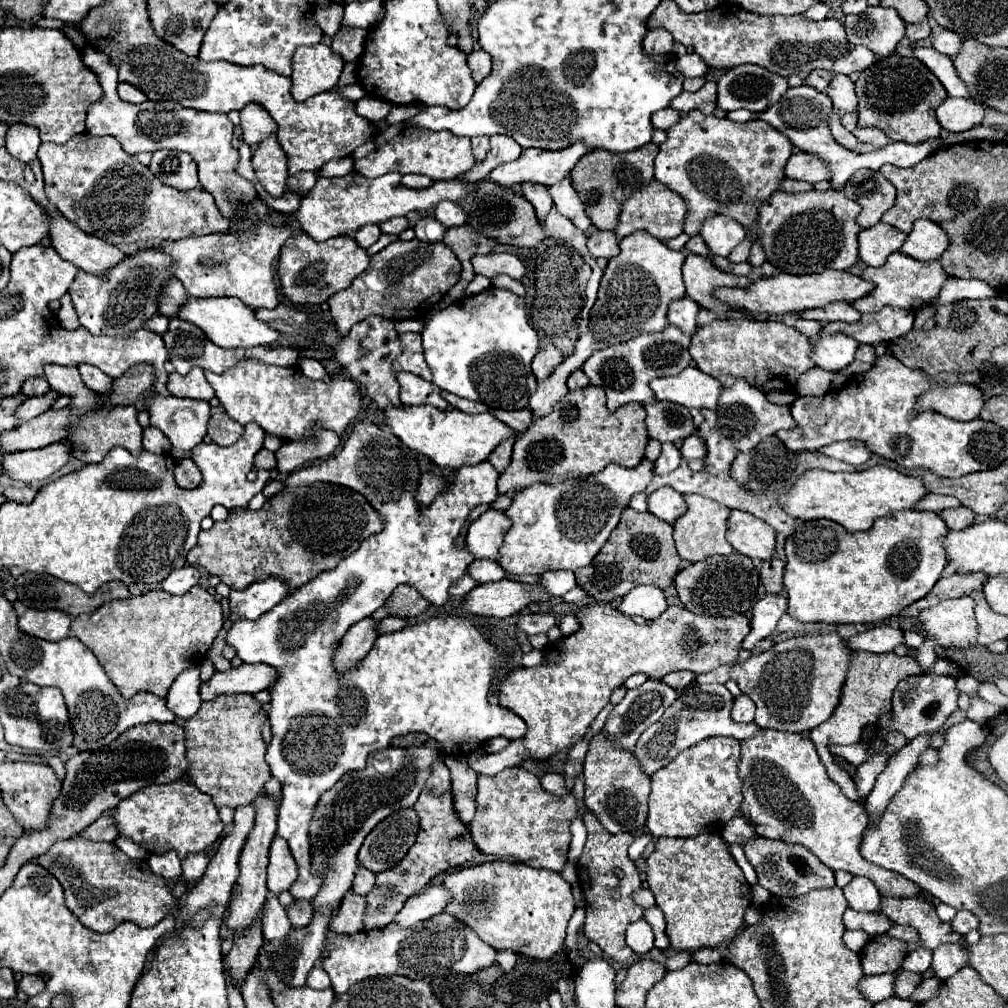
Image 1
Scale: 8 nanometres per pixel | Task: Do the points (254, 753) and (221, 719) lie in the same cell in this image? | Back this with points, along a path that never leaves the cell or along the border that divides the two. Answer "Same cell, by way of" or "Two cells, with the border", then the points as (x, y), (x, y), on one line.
Same cell, by way of (254, 752)

